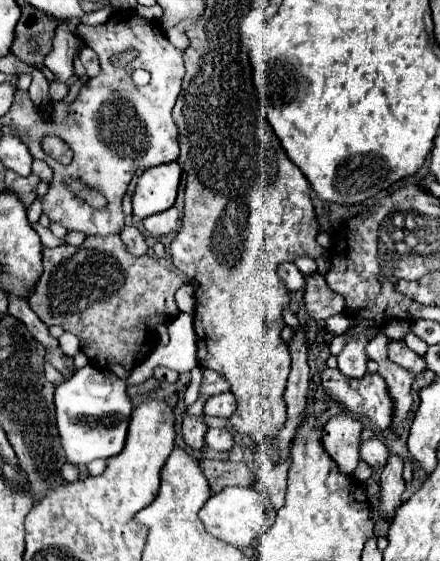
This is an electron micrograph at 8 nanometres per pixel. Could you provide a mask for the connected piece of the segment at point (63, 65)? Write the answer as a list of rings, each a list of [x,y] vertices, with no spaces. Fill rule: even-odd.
[[[59,24],[59,30],[55,32],[53,50],[45,58],[45,66],[55,74],[55,82],[67,84],[67,80],[75,76],[73,56],[77,48],[79,48],[79,38],[69,30],[67,24]]]

